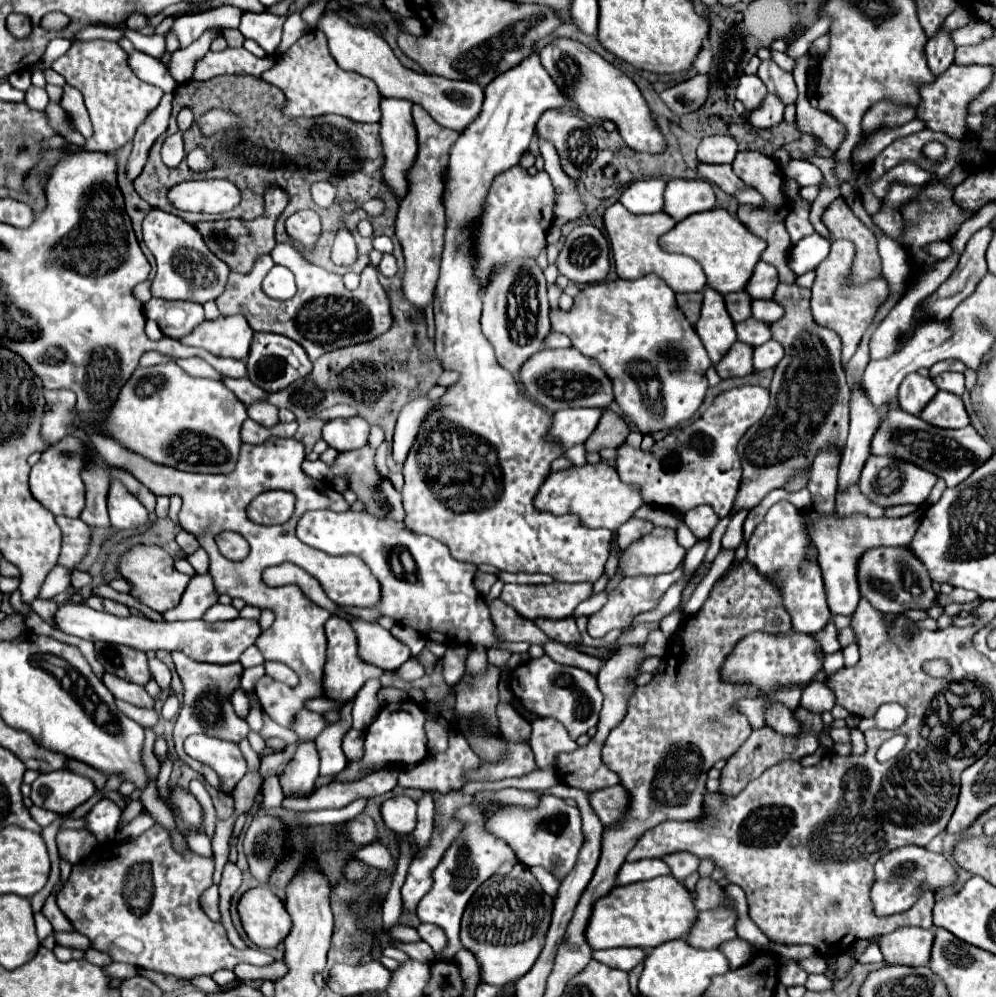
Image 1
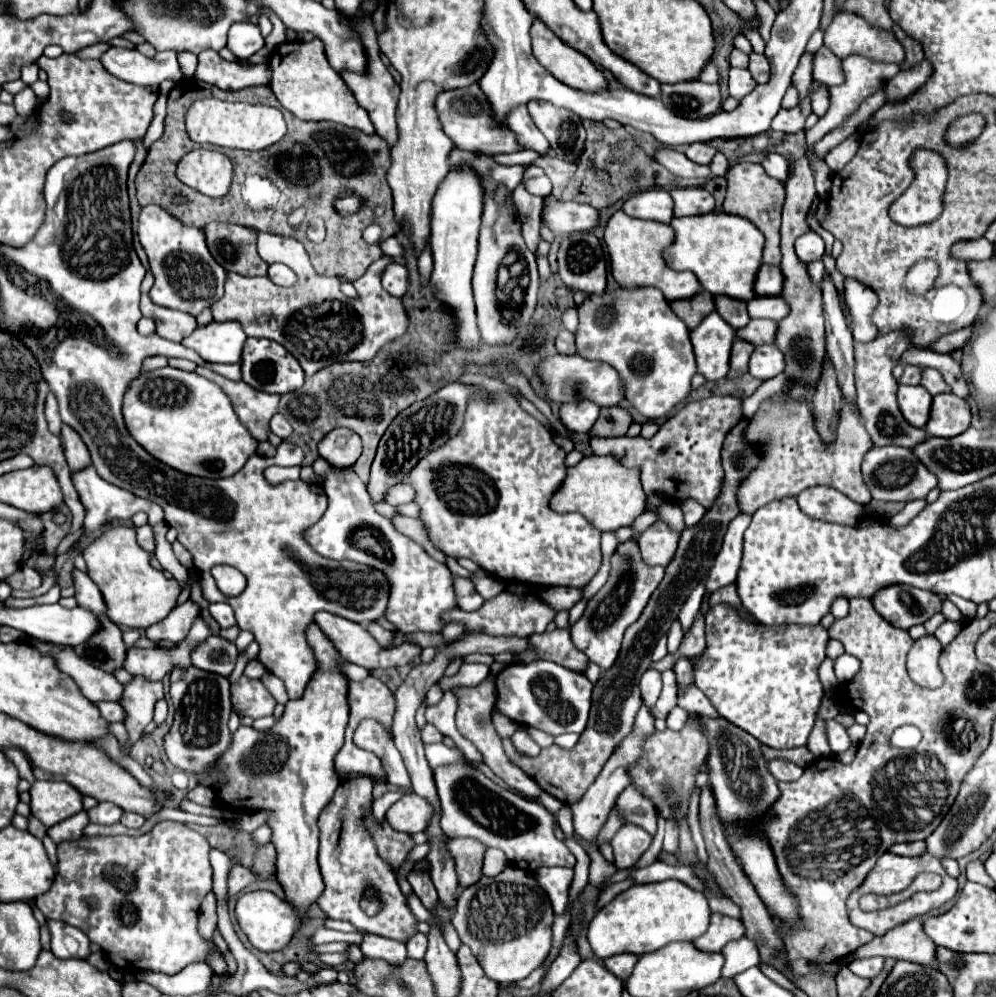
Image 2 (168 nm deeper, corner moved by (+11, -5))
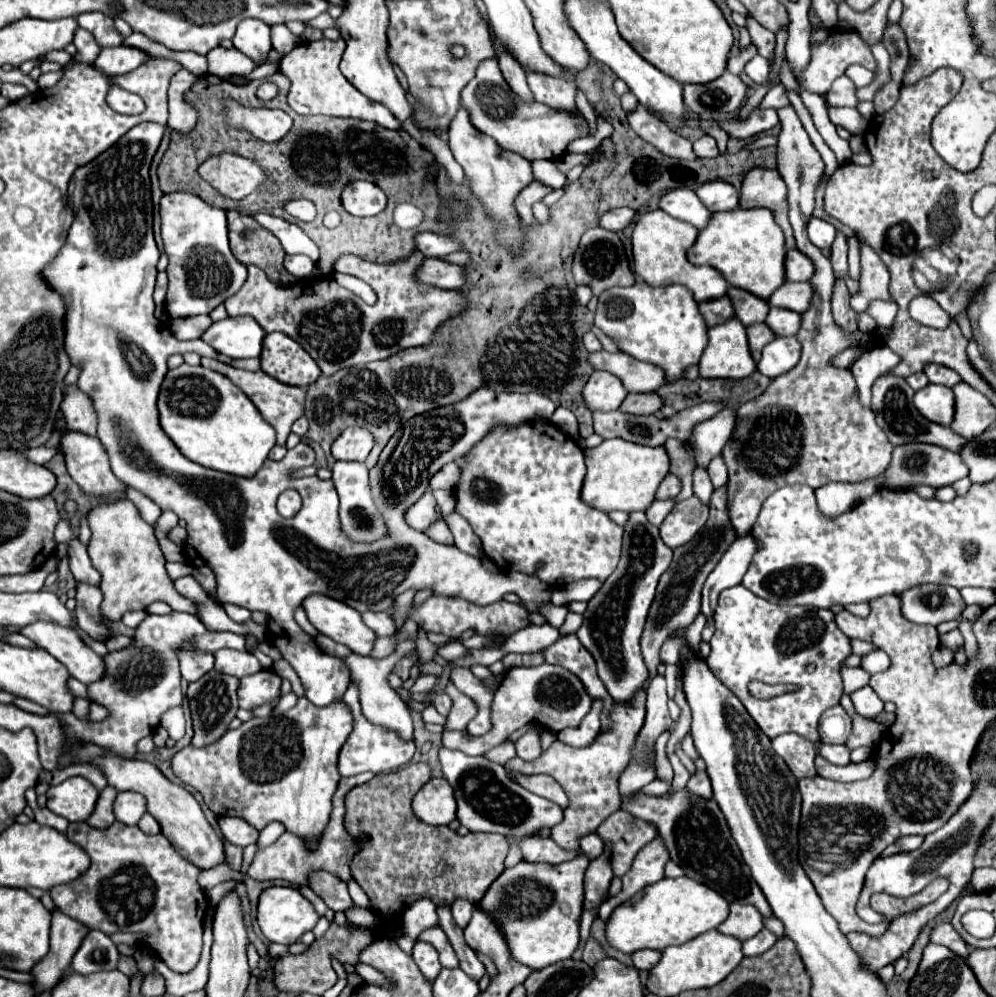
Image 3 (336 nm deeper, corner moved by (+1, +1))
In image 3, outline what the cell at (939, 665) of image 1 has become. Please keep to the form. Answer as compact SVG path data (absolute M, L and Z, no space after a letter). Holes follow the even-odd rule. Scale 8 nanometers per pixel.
M939 646L939 648L933 652L931 660L933 660L933 666L937 666L937 668L947 666L949 662L953 662L953 652L951 652L949 648L945 648L945 646Z

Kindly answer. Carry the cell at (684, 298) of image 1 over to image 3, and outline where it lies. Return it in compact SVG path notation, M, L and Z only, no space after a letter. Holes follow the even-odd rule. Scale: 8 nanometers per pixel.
M727 296L707 300L707 302L699 302L699 312L705 318L705 324L709 328L715 326L715 324L721 324L721 322L725 322L725 320L729 320L733 316L731 300Z

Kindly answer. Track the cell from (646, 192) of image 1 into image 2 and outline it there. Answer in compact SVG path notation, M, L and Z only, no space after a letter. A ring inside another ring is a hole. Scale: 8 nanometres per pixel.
M655 188L647 192L639 192L629 198L623 206L623 212L643 220L657 220L663 224L671 224L673 216L673 198L667 190Z

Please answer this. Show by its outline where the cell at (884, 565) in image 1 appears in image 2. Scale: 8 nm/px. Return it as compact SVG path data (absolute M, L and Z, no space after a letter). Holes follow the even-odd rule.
M909 586L883 588L871 600L887 622L903 630L923 624L933 614L941 612L941 598L937 594Z

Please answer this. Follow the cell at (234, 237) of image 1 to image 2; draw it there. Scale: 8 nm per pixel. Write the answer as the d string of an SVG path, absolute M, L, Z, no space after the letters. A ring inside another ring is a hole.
M211 222L209 226L205 226L205 234L207 234L207 246L213 258L227 272L237 272L241 276L267 276L267 262L261 260L261 256L257 254L257 236L251 228L241 228L237 224Z

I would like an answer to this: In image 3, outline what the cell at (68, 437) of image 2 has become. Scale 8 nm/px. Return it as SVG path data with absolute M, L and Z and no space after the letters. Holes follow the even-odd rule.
M77 386L65 390L61 412L71 432L81 432L89 436L97 434L97 416L95 410L91 408L91 400L87 400L87 396L83 396L83 392L77 390Z

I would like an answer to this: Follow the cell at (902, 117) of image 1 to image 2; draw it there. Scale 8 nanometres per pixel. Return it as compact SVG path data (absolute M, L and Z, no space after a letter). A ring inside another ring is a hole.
M923 60L919 66L899 72L897 76L893 76L887 84L885 84L885 92L887 92L887 100L903 100L907 98L911 92L915 92L927 78L931 76L931 64L927 60Z

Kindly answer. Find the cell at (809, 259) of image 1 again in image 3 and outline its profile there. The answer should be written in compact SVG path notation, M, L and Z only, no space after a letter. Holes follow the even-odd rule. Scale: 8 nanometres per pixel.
M811 218L809 226L807 226L807 232L809 232L809 240L821 250L831 248L831 244L835 242L835 236L837 236L837 230L821 218Z

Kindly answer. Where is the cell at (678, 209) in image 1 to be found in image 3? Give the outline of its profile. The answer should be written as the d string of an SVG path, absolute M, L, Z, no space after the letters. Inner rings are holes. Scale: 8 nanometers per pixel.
M715 180L715 182L707 182L701 184L695 194L699 196L699 200L703 202L703 206L709 212L719 212L719 210L733 210L739 204L739 194L737 190L723 182L723 180Z

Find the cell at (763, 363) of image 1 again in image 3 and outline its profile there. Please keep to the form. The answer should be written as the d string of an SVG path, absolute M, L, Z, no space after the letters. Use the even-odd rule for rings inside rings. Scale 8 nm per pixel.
M795 336L775 338L763 348L757 370L769 378L775 378L783 372L789 372L799 362L799 356L801 356L801 346Z

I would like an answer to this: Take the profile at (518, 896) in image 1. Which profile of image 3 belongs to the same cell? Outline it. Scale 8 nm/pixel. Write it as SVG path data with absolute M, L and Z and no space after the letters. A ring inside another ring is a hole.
M581 854L575 860L561 864L531 864L519 862L507 868L479 900L477 910L483 910L505 936L511 956L531 970L543 970L549 964L571 958L579 944L579 918L583 912L583 876L589 858Z

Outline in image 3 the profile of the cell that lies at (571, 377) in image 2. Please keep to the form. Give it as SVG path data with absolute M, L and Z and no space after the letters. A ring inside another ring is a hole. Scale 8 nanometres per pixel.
M591 352L587 362L593 370L605 370L617 376L627 392L655 392L659 386L663 386L663 372L659 372L659 368L639 362L623 352Z

